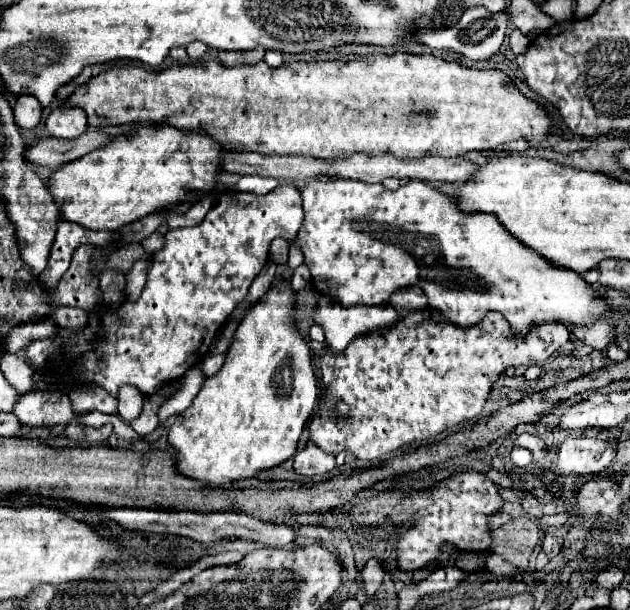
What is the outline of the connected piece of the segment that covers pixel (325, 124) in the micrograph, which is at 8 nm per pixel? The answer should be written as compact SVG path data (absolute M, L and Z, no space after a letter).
M395 52L391 56L377 54L377 56L365 56L365 58L353 58L353 60L333 60L333 62L291 62L283 64L279 68L271 68L265 62L257 62L253 66L233 66L225 68L219 62L203 62L201 64L181 64L181 66L171 66L163 72L149 72L145 68L137 66L115 66L109 68L107 72L101 72L99 76L93 76L87 84L79 86L73 96L69 96L65 102L61 102L67 108L83 108L85 114L89 116L91 126L117 126L127 124L127 122L149 122L149 124L169 124L181 132L203 132L211 140L215 140L223 150L231 152L259 152L265 156L315 156L315 158L345 158L347 154L391 154L397 158L425 158L425 156L441 156L441 158L451 158L451 156L463 156L473 150L493 150L499 144L515 142L515 140L525 140L529 146L543 144L551 130L553 130L553 118L551 114L539 106L537 102L529 100L519 92L519 88L513 84L513 80L501 72L501 70L475 70L475 68L465 68L459 62L447 62L441 58L435 58L433 54L407 54L407 52Z

